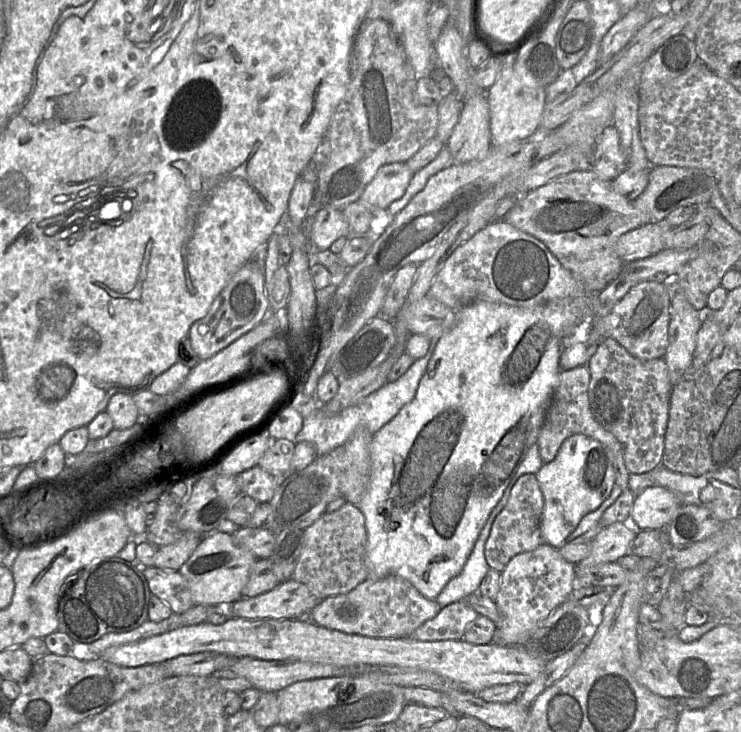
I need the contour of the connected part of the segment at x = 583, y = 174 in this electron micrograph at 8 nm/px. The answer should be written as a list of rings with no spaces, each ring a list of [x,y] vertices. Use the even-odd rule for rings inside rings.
[[[592,170],[568,172],[520,196],[503,220],[542,241],[559,262],[590,292],[603,290],[617,278],[623,268],[624,261],[615,252],[618,238],[646,224],[633,201],[615,191],[612,182],[600,179]]]

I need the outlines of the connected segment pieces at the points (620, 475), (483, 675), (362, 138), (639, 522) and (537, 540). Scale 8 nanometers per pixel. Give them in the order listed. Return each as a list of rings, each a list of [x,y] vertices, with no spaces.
[[[587,365],[561,371],[559,384],[553,393],[537,439],[541,459],[544,464],[551,462],[556,457],[562,443],[568,437],[574,434],[583,434],[599,441],[609,450],[614,460],[615,485],[619,486],[623,492],[628,491],[629,472],[625,466],[621,444],[594,418],[588,398],[589,383],[590,372]]]
[[[229,618],[221,625],[205,621],[169,630],[134,643],[109,647],[98,659],[123,667],[139,667],[201,652],[214,652],[237,659],[248,657],[277,662],[301,661],[335,666],[368,664],[427,670],[452,680],[467,692],[476,694],[487,687],[499,684],[526,686],[533,682],[546,666],[546,663],[529,655],[523,649],[494,642],[474,645],[464,640],[423,642],[411,637],[370,638],[328,630],[299,618]]]
[[[380,17],[372,21],[364,20],[356,28],[356,35],[352,37],[351,80],[326,132],[330,144],[329,160],[318,172],[322,207],[339,210],[360,199],[380,167],[394,162],[407,162],[422,146],[436,137],[438,127],[438,105],[417,103],[415,87],[418,76],[396,33]]]
[[[651,485],[636,495],[629,519],[639,530],[664,530],[681,506],[671,491]]]
[[[536,475],[521,476],[495,518],[485,544],[485,558],[491,569],[501,572],[514,556],[532,551],[544,543],[541,533],[543,507],[544,498]]]

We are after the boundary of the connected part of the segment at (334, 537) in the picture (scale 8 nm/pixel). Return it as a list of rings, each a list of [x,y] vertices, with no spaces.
[[[347,502],[333,513],[325,512],[304,530],[302,553],[292,578],[305,584],[321,601],[331,596],[349,593],[368,578],[369,572],[365,564],[367,541],[365,517],[357,505]]]

